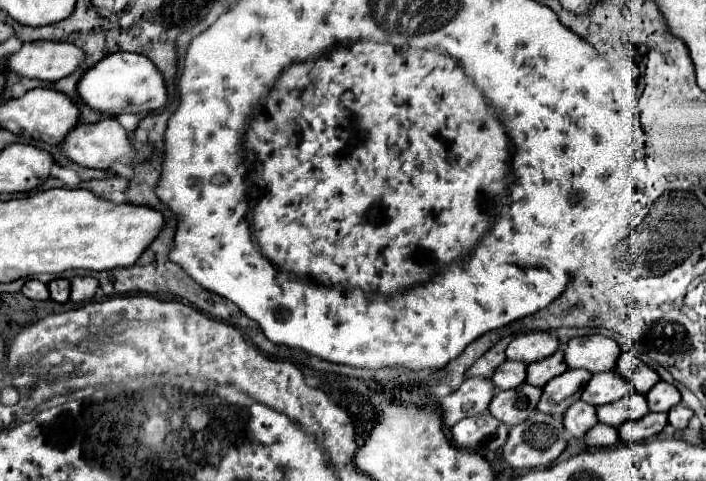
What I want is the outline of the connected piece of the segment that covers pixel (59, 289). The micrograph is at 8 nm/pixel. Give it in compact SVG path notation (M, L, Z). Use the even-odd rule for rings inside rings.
M53 279L49 285L49 293L51 293L51 299L57 301L57 303L65 303L69 299L69 281L67 279Z

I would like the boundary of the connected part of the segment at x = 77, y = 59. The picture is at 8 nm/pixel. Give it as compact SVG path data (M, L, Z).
M53 41L23 43L19 51L5 55L7 69L39 81L63 79L71 75L81 65L81 61L83 51L79 47Z

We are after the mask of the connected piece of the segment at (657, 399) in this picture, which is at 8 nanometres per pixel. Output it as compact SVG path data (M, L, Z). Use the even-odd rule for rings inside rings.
M659 381L653 385L653 389L649 389L649 393L645 393L645 399L649 401L649 411L663 411L667 413L667 409L659 409L659 407L673 407L681 401L681 395L679 391L675 389L675 385L671 383L665 383L665 381Z

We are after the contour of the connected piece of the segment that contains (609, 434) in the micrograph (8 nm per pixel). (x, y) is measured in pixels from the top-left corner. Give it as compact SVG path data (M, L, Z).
M597 423L585 435L585 443L589 447L611 447L611 445L617 443L617 439L619 439L617 429L615 427L609 427L609 425L603 425L603 423Z

